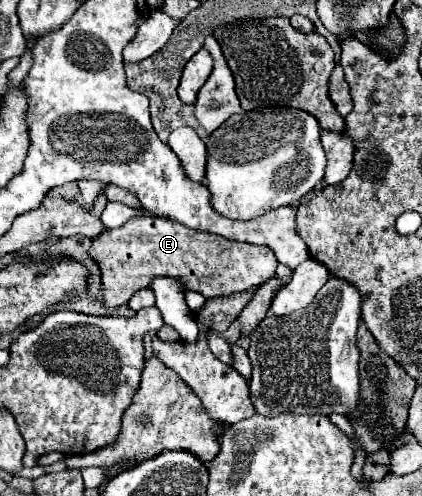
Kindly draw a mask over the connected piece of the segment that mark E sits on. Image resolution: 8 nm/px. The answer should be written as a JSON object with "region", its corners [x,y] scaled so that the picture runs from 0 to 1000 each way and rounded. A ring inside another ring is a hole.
{"region":[[[351,431],[318,435],[294,456],[246,464],[237,476],[218,480],[213,512],[242,548],[251,617],[299,613],[322,585],[355,577],[355,565],[379,552],[427,556],[483,601],[507,601],[616,577],[649,556],[659,536],[649,508],[630,496],[569,492],[517,472],[450,464],[412,444]],[[479,565],[488,565],[488,581],[469,581]]]}

